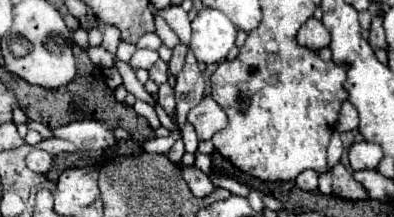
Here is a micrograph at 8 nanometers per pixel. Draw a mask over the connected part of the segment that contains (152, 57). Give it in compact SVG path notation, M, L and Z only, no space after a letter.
M136 49L136 53L134 53L132 59L128 61L128 65L130 65L132 69L150 69L156 61L158 61L158 51Z

